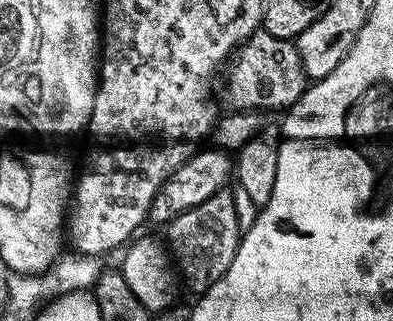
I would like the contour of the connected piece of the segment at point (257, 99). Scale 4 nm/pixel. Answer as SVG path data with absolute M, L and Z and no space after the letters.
M262 29L254 31L248 39L243 40L230 64L231 76L227 79L228 108L232 112L258 112L263 107L290 108L301 94L301 87L295 84L291 76L291 66L294 68L296 63L297 56L290 42L273 37Z

